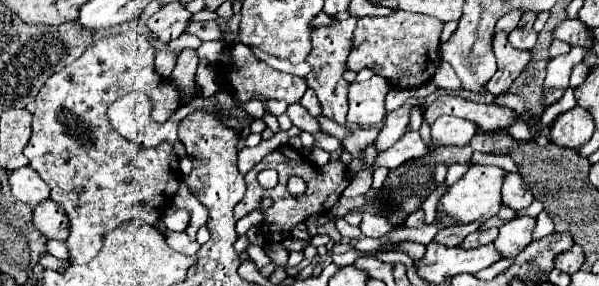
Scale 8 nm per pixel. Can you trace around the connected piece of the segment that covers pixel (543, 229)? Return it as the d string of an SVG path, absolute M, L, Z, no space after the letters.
M540 212L538 218L536 218L536 226L534 226L534 236L532 236L532 240L538 240L538 238L550 234L550 232L554 232L554 224L552 224L550 218L546 218L544 212Z

